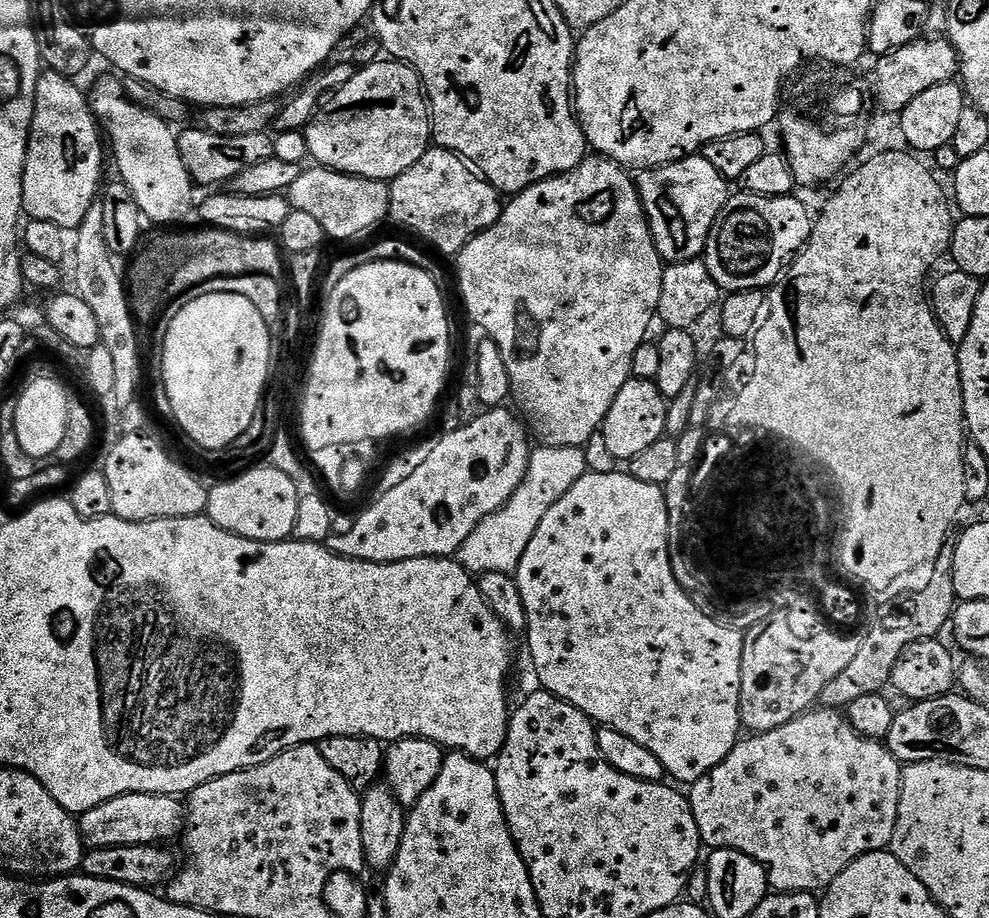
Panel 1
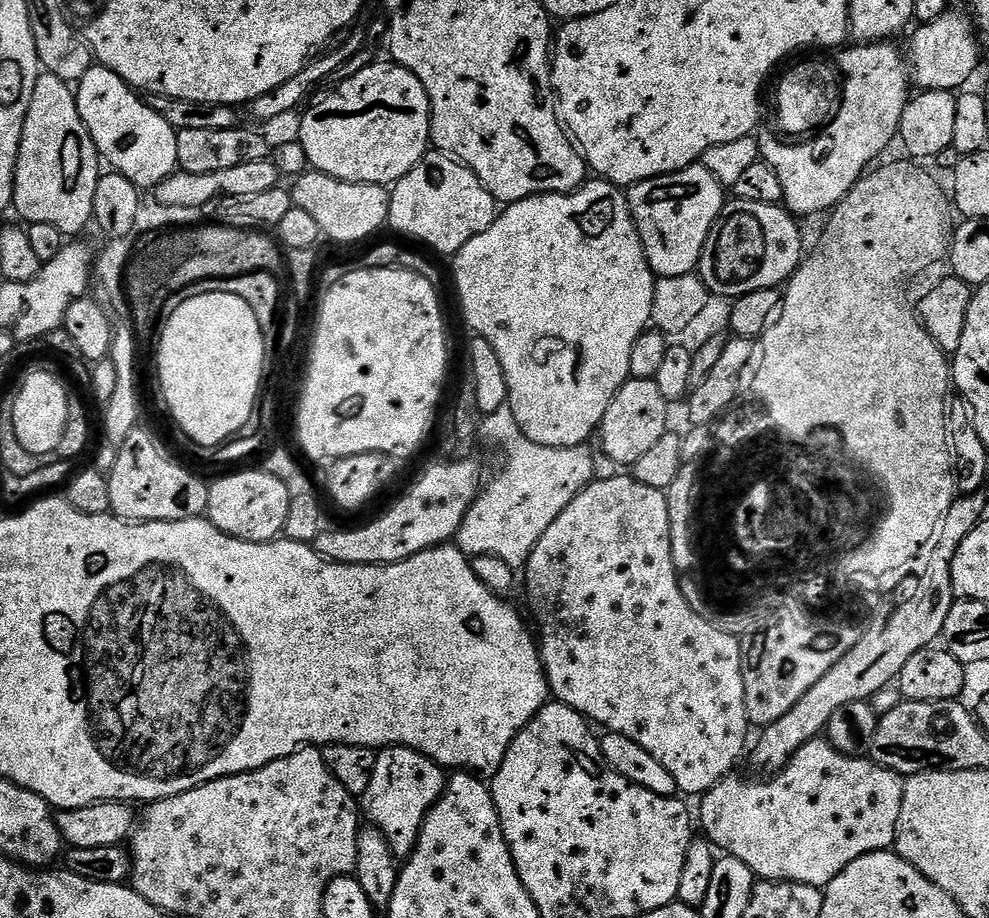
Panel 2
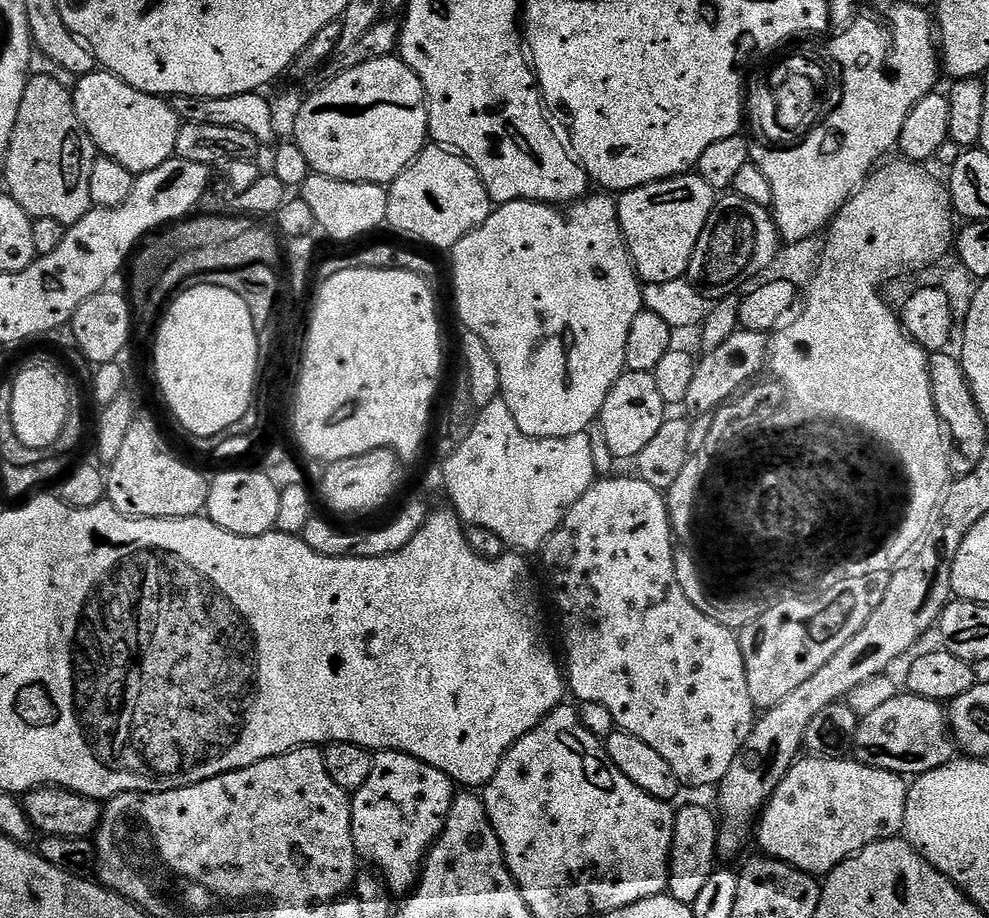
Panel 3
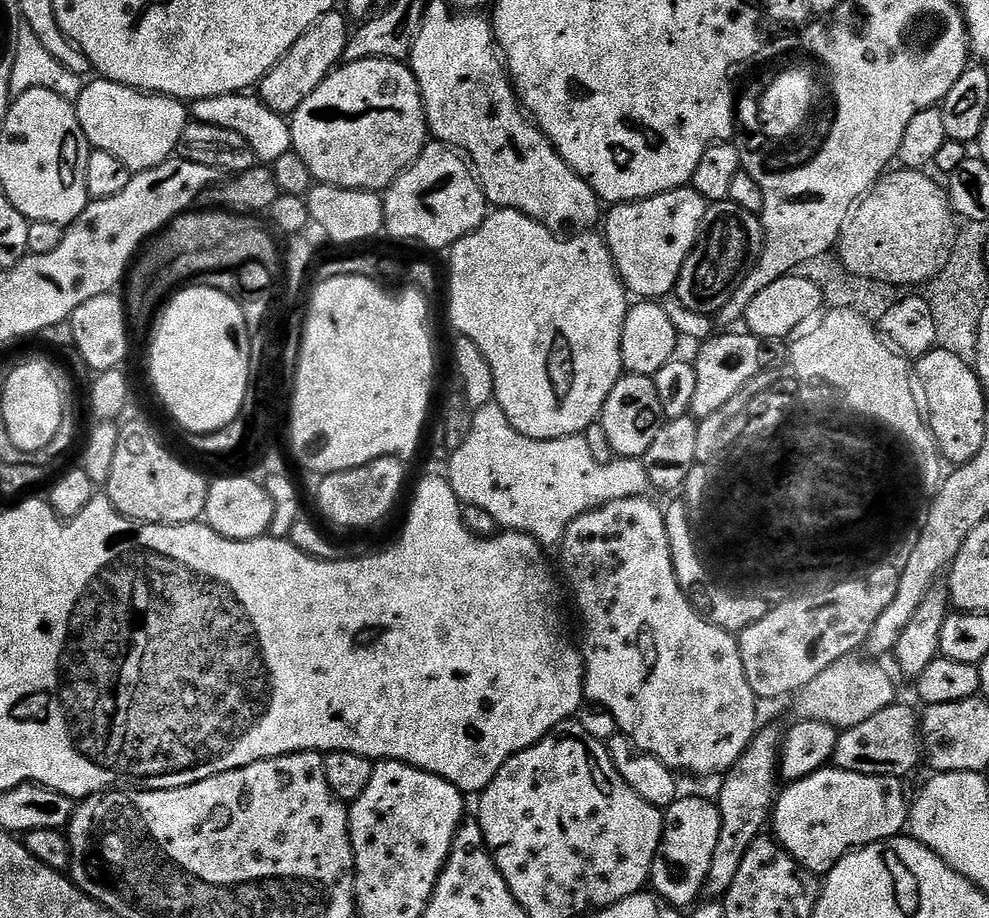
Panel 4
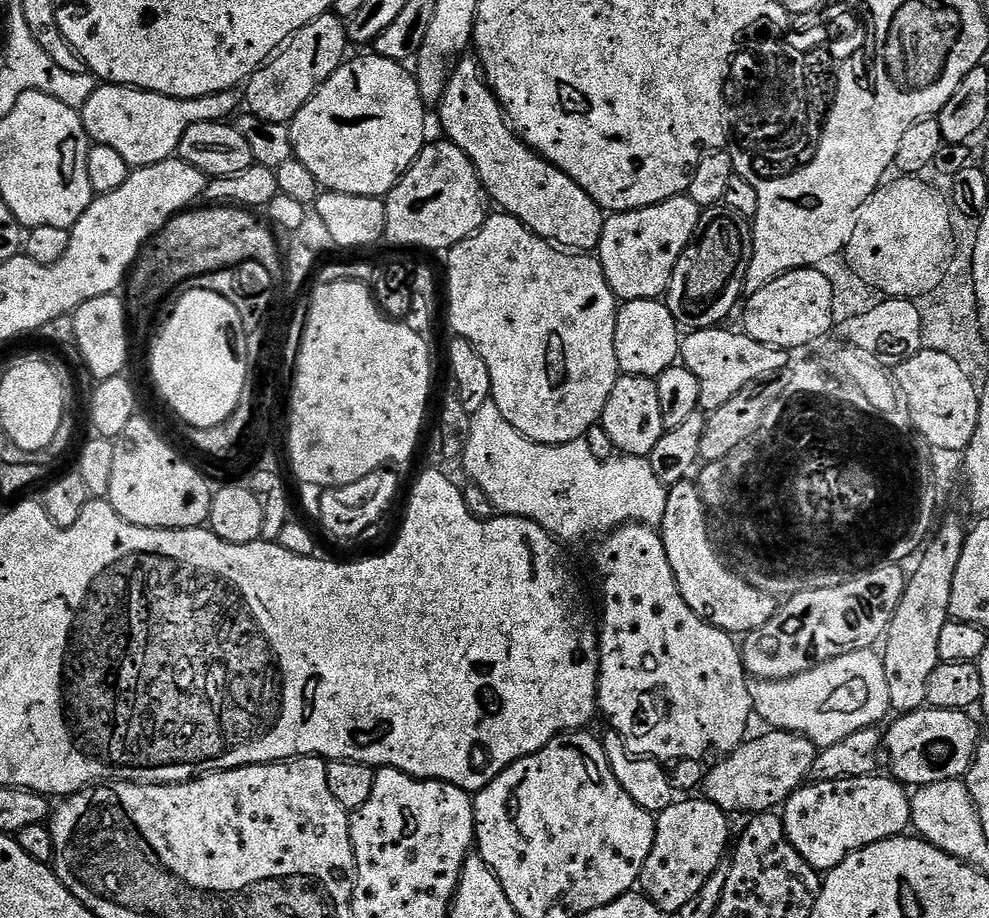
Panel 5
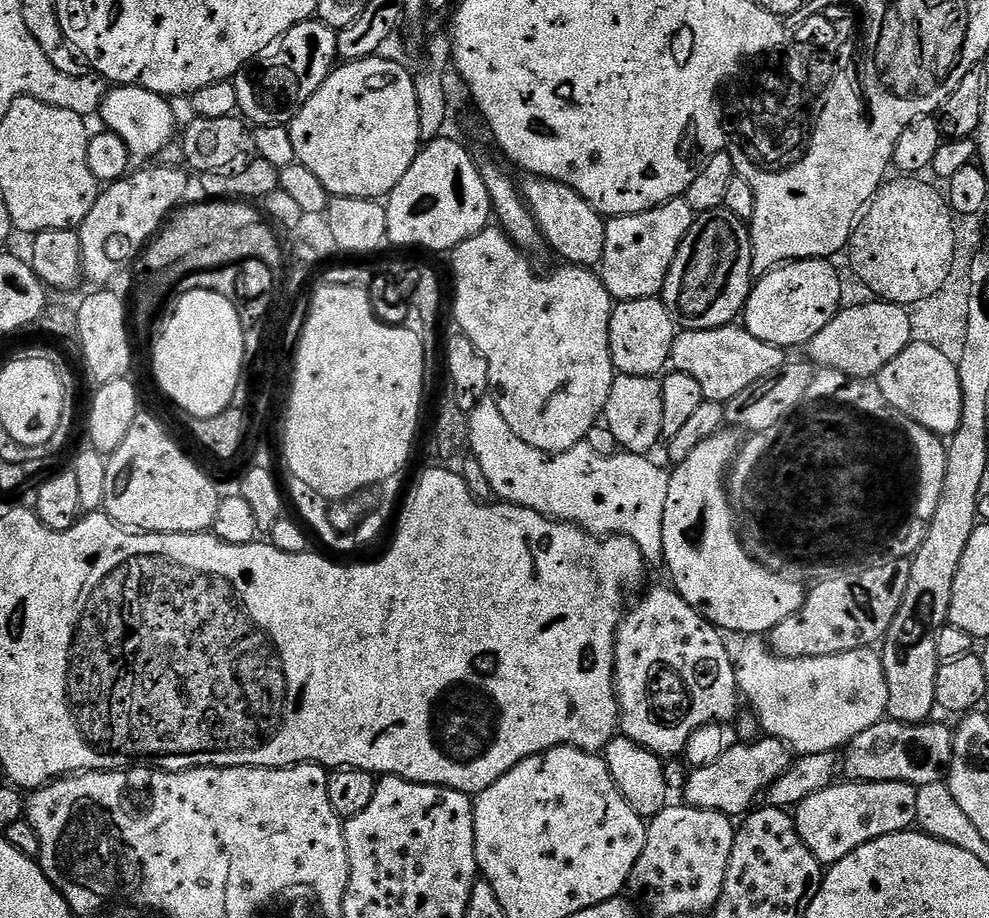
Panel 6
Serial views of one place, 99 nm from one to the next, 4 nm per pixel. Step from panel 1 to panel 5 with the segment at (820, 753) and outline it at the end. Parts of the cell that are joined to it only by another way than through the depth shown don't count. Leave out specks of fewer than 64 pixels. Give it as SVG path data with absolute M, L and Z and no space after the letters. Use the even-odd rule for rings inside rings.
M880 775L808 782L782 805L784 833L794 850L817 872L826 874L850 854L909 831L912 822L909 789L891 775Z

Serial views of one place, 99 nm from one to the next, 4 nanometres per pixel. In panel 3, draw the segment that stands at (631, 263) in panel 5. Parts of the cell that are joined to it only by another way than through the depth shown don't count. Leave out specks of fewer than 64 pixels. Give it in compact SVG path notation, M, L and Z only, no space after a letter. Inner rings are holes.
M699 174L673 176L671 180L647 184L619 197L616 213L624 245L628 247L637 276L645 285L665 284L687 277L694 246L698 246L698 238L714 211L715 200L718 200L717 193Z

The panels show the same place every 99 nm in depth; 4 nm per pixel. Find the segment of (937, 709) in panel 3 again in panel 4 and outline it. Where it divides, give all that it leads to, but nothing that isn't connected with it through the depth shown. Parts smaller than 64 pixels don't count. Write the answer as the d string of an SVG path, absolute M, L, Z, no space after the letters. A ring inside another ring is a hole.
M897 702L886 710L878 710L878 714L866 718L866 722L858 722L858 726L843 729L831 763L854 774L905 778L922 764L922 737L917 713L915 716L903 702Z

